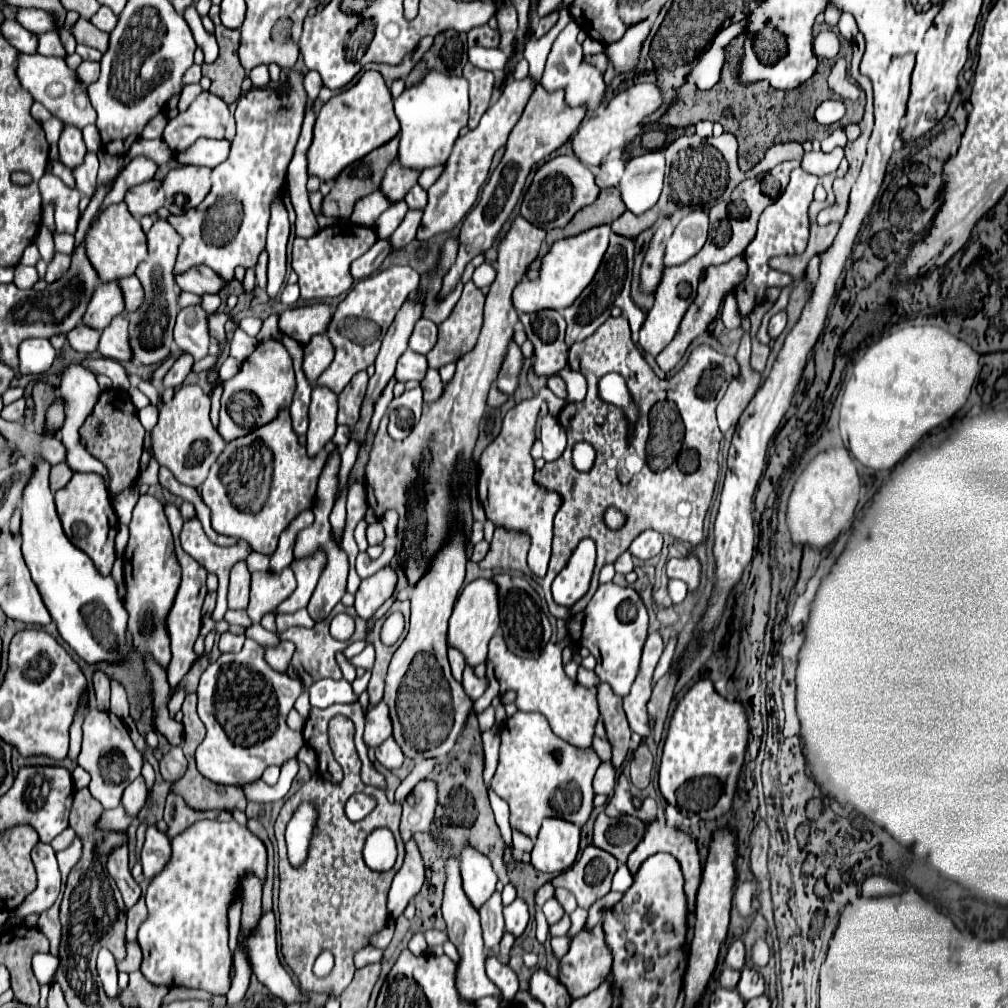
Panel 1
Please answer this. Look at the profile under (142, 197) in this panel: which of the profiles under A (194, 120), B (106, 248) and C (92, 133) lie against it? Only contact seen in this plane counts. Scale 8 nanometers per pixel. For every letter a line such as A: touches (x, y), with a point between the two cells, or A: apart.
A: apart
B: touches (129, 211)
C: apart

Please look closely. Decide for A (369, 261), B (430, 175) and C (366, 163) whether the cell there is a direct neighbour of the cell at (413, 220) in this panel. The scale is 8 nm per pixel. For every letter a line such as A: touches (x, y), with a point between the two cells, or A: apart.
A: touches (390, 243)
B: apart
C: apart

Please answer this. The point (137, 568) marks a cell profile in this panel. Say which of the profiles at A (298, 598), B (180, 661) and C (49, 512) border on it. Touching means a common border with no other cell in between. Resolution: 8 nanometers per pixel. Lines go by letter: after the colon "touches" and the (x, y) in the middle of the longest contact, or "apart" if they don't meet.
A: apart
B: touches (178, 584)
C: touches (127, 628)

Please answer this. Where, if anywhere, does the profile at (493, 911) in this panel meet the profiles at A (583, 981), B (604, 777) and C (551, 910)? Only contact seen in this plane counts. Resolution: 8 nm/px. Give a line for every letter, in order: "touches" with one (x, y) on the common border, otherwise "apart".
A: apart
B: apart
C: apart

